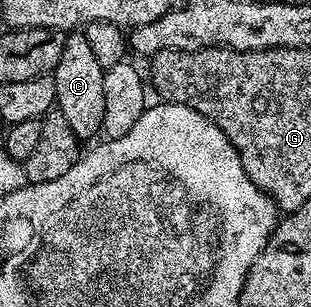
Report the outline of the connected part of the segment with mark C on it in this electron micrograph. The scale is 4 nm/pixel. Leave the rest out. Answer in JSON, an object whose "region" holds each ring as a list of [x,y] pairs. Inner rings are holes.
{"region":[[[78,30],[71,31],[66,37],[64,54],[60,54],[60,62],[52,73],[56,86],[54,103],[57,111],[68,118],[68,126],[80,138],[99,135],[104,122],[104,78],[105,71],[96,62],[96,54],[92,54],[92,46],[88,46],[88,38]]]}

